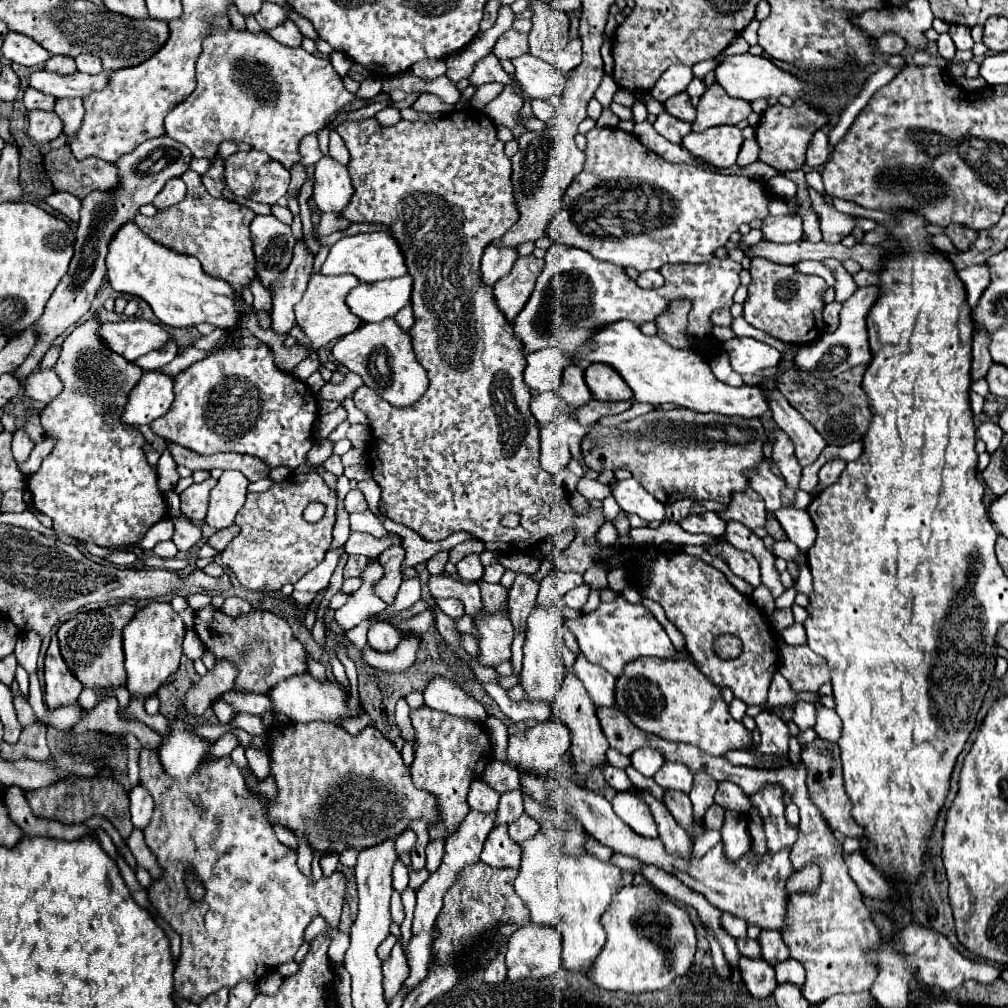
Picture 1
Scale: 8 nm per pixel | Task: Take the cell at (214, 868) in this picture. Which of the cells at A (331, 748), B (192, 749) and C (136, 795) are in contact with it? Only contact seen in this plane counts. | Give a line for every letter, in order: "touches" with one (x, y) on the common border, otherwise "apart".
A: touches (265, 813)
B: touches (174, 775)
C: touches (152, 802)

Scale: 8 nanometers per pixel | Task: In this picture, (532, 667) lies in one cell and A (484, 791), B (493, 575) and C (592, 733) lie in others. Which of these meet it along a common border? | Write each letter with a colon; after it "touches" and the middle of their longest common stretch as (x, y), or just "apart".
A: apart
B: apart
C: touches (559, 685)

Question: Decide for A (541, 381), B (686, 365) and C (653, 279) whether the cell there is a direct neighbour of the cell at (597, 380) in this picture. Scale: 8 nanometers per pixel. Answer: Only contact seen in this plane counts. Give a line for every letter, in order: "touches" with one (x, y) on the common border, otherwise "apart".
A: apart
B: touches (617, 373)
C: apart

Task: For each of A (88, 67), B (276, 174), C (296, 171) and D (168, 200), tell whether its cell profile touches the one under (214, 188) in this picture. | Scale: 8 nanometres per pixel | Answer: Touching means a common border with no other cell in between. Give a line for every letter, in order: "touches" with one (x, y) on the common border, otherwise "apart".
A: apart
B: touches (224, 173)
C: apart
D: apart

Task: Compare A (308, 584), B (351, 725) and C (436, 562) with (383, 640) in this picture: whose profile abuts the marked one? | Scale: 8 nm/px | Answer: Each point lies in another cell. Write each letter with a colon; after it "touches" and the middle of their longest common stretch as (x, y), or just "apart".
A: apart
B: apart
C: apart

